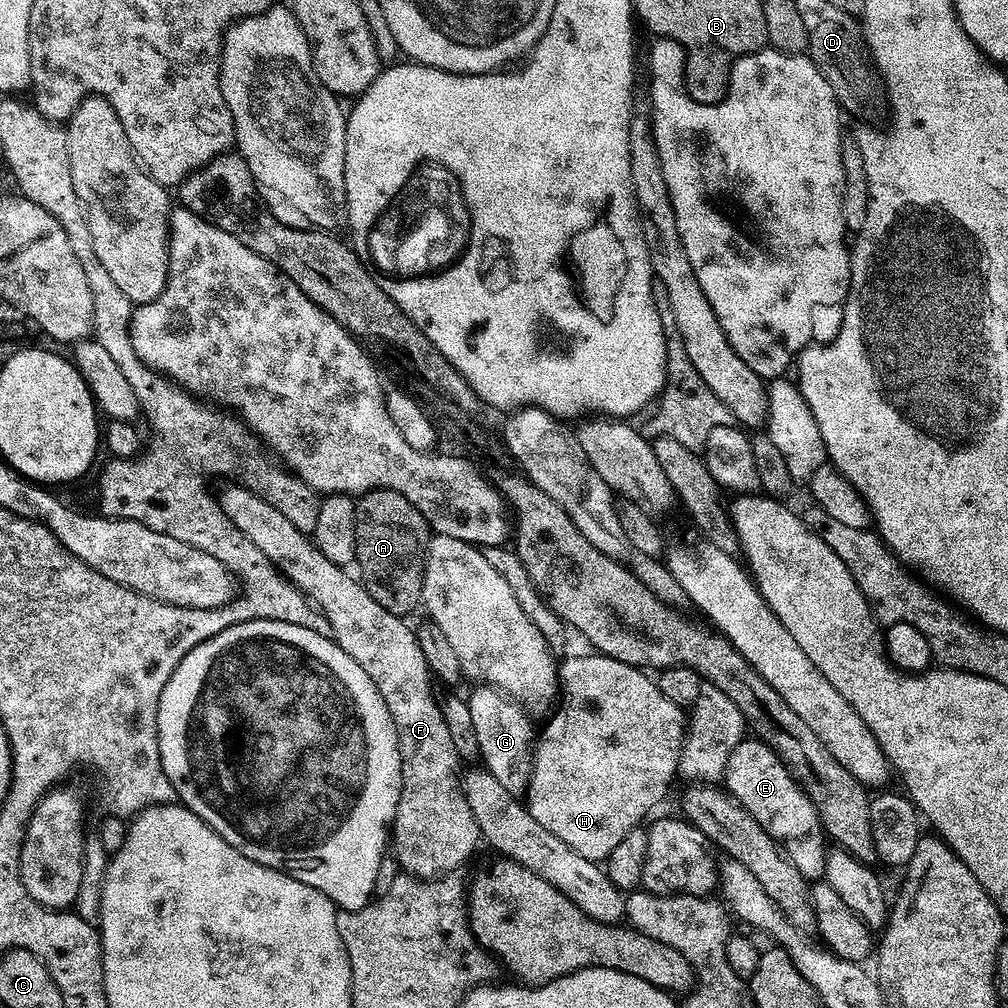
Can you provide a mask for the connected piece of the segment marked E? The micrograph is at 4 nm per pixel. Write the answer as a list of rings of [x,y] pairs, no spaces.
[[[759,738],[741,740],[726,762],[722,784],[728,795],[734,797],[760,823],[762,830],[776,840],[805,880],[816,882],[824,876],[830,848],[814,802],[810,802],[803,787],[769,744]]]

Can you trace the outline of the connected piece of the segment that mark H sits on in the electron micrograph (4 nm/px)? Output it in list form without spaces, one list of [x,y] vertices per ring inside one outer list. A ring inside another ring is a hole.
[[[569,654],[559,661],[556,713],[549,718],[544,733],[541,736],[539,733],[534,744],[532,777],[526,789],[526,807],[529,814],[534,818],[534,822],[546,826],[546,830],[550,830],[550,834],[562,838],[562,842],[566,842],[566,846],[570,846],[570,850],[578,850],[578,854],[582,854],[582,858],[604,862],[614,850],[614,846],[618,846],[618,842],[622,842],[622,838],[626,838],[628,831],[637,827],[641,823],[640,819],[647,812],[654,811],[663,802],[664,795],[667,794],[668,787],[672,784],[672,779],[677,779],[680,751],[684,745],[684,733],[686,731],[686,712],[674,702],[670,702],[670,698],[666,698],[666,694],[662,694],[662,690],[658,690],[655,679],[645,669],[635,668],[626,662],[618,662],[609,656],[591,655],[575,656],[575,654]]]

